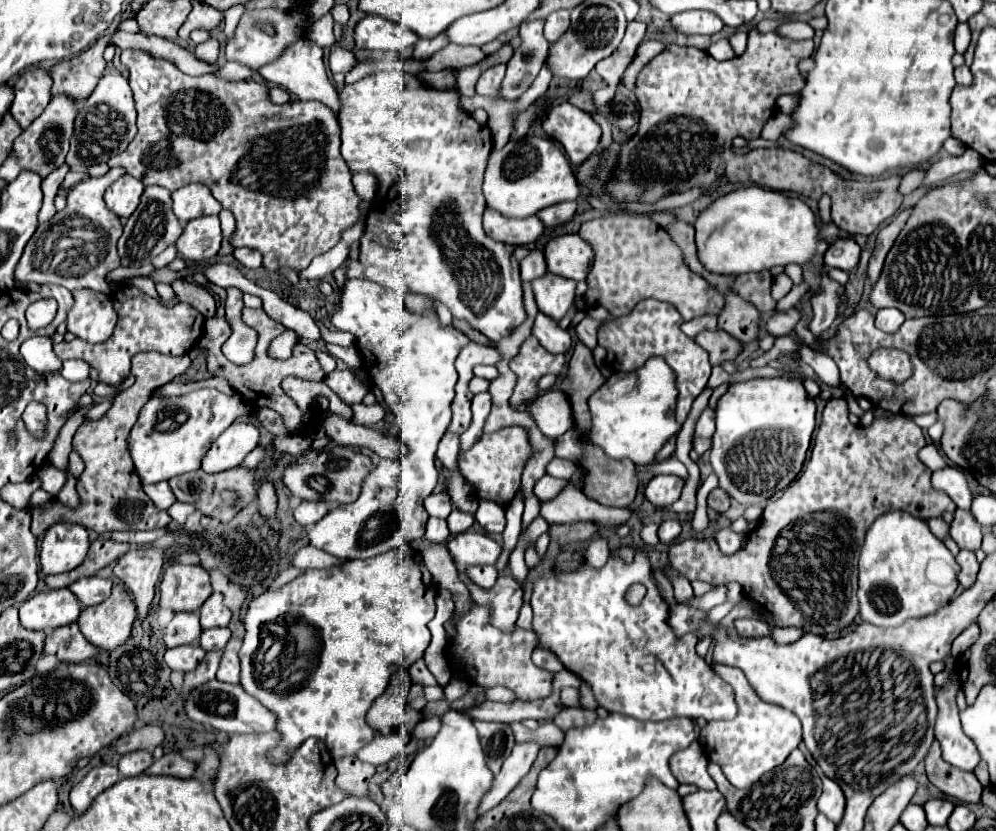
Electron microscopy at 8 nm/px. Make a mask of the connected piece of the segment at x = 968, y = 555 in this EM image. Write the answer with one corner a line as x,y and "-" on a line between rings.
961,550
961,552
957,554
957,564
961,566
959,582
961,582
965,588
969,588
969,586
975,582
977,572
979,572
979,562
977,562
977,558
975,558
975,552
971,552
971,550

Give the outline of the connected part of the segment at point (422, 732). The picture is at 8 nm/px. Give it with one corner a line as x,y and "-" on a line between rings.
427,718
415,726
415,736
421,740
427,740
427,738
433,738
439,730
441,730
439,718

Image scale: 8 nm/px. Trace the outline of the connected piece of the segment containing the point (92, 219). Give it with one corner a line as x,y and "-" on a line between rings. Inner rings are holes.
111,168
105,176
85,178
69,190
65,210
57,212
49,222
39,224
33,238
27,242
15,274
19,288
27,288
31,282
37,282
59,284
67,290
91,288
109,294
109,284
105,282
105,276
113,268
121,266
117,240
123,234
123,226
119,222
119,216
107,210
103,194
107,186
121,176
125,176
123,168

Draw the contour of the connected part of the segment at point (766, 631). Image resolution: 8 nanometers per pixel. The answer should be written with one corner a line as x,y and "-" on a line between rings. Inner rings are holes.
743,618
743,620
735,620
735,628
739,632
739,636
743,638
761,638
761,636
771,636
771,626
761,620
761,618

